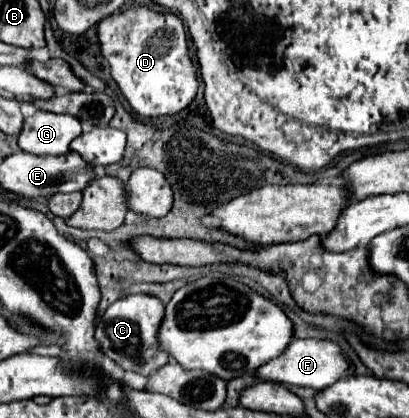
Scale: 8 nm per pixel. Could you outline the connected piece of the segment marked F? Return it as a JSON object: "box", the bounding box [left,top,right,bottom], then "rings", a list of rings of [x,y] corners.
{"box":[253,339,355,391],"rings":[[[293,339],[279,357],[275,357],[275,359],[267,361],[267,365],[261,365],[259,369],[255,369],[253,375],[263,381],[311,387],[315,391],[321,391],[321,389],[333,385],[337,379],[341,379],[345,375],[353,375],[353,369],[355,367],[347,359],[347,355],[335,343],[321,341],[321,339]]]}

